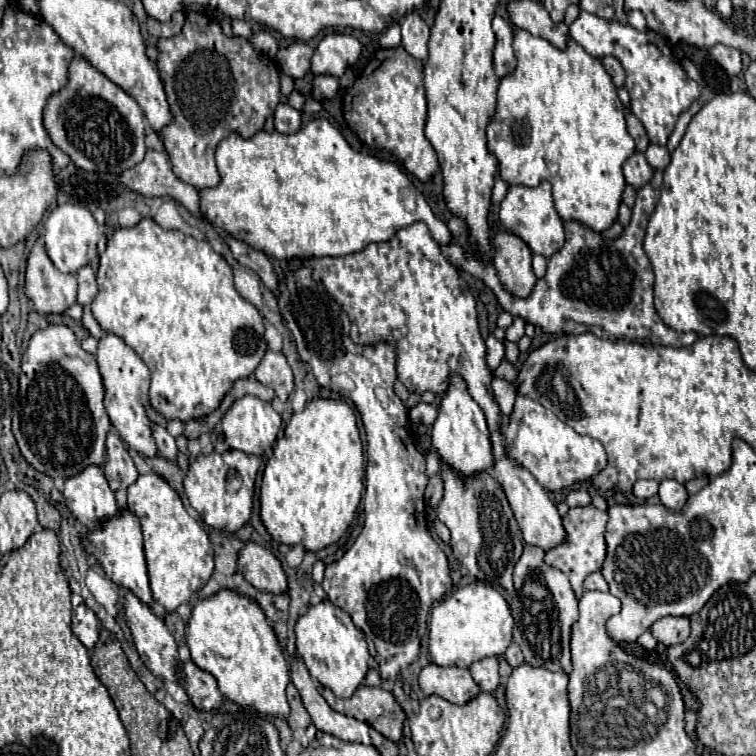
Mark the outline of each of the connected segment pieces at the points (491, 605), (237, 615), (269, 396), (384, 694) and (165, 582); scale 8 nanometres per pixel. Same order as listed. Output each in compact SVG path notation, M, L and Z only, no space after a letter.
M470 583L448 593L432 609L430 617L430 661L442 667L470 667L474 661L492 655L504 655L512 641L514 617L510 605L494 587Z
M222 589L210 599L196 601L186 625L186 643L192 661L218 681L226 699L262 715L288 719L290 707L284 689L290 683L290 669L276 633L258 603L230 589Z
M254 377L240 379L240 381L234 383L234 387L230 389L230 393L222 399L222 403L220 403L220 407L218 407L218 415L224 415L224 413L230 409L230 405L232 405L236 399L244 397L244 395L256 395L256 397L260 397L262 401L272 401L272 399L276 397L270 387L258 383Z
M360 685L350 699L338 699L330 689L322 689L322 695L334 711L372 725L386 739L394 743L404 739L404 723L408 717L390 691Z
M156 473L140 475L128 487L128 509L140 517L152 597L172 613L182 603L188 603L210 579L214 571L214 549L210 539L204 527L188 515L180 495Z

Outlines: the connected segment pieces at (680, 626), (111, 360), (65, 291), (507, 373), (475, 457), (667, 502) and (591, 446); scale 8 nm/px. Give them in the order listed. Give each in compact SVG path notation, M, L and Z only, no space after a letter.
M662 617L650 627L650 631L658 643L666 647L684 643L690 635L690 617Z
M106 333L106 337L100 339L98 351L96 351L96 363L104 381L104 405L108 411L108 417L114 425L114 429L120 433L122 441L128 445L128 449L144 455L144 457L156 457L158 447L154 443L154 437L150 435L150 427L154 423L146 415L148 405L148 387L150 387L150 369L146 363L116 335Z
M42 237L34 243L28 255L24 291L40 315L64 313L68 307L76 303L76 293L78 293L76 277L64 275L54 267L44 249Z
M502 361L492 373L494 373L494 377L500 377L500 379L506 379L506 381L512 381L512 383L514 383L514 379L516 379L516 369L514 369L514 365L508 363L508 361Z
M450 375L448 389L446 389L440 409L438 409L438 419L434 421L430 435L432 435L432 447L460 475L474 475L474 473L480 473L494 465L490 431L488 431L484 413L478 407L478 403L474 403L474 399L468 393L466 383L460 375Z
M664 479L660 483L658 497L664 507L668 507L672 511L680 511L688 499L688 493L686 493L686 487L682 483L678 483L676 479Z
M518 395L514 413L502 427L510 457L526 467L538 483L548 491L560 491L574 483L588 481L606 467L606 451L602 443L588 435L576 433L570 425L560 421L552 411L544 409L538 401Z

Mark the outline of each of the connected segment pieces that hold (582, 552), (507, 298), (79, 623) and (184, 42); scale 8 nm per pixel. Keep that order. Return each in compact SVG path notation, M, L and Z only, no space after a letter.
M592 505L586 507L572 507L568 511L568 515L562 519L562 525L566 529L566 541L560 543L558 547L546 549L546 563L554 569L560 569L572 585L572 591L576 595L576 599L580 599L584 595L584 579L586 575L600 571L602 563L606 559L606 541L604 541L604 527L606 527L608 515Z
M654 171L654 177L648 185L638 189L636 205L632 207L632 219L624 227L622 235L616 239L604 239L600 233L588 229L586 225L570 219L566 221L566 243L564 247L548 261L546 275L538 279L532 293L522 299L510 295L494 269L492 259L482 259L478 251L466 251L456 243L440 245L446 259L460 271L470 273L472 277L484 281L488 289L494 291L498 303L504 311L514 317L522 317L538 325L544 333L586 333L592 331L602 339L624 339L640 341L642 345L664 345L664 347L682 347L692 345L696 333L678 333L666 327L654 307L654 273L652 265L642 249L644 233L650 215L660 197L662 171Z
M84 603L76 609L74 617L72 617L72 631L74 635L88 647L92 649L98 641L98 633L100 633L100 621L96 619L94 611L88 609Z
M196 11L186 13L186 23L176 37L158 39L156 49L158 71L164 81L164 91L172 113L172 121L160 131L160 139L172 161L172 171L180 181L196 189L216 187L220 183L220 175L214 163L216 145L232 131L240 131L244 137L250 137L264 127L266 117L272 115L280 103L280 71L274 61L256 53L250 41L242 37L228 39L222 33L218 21Z

